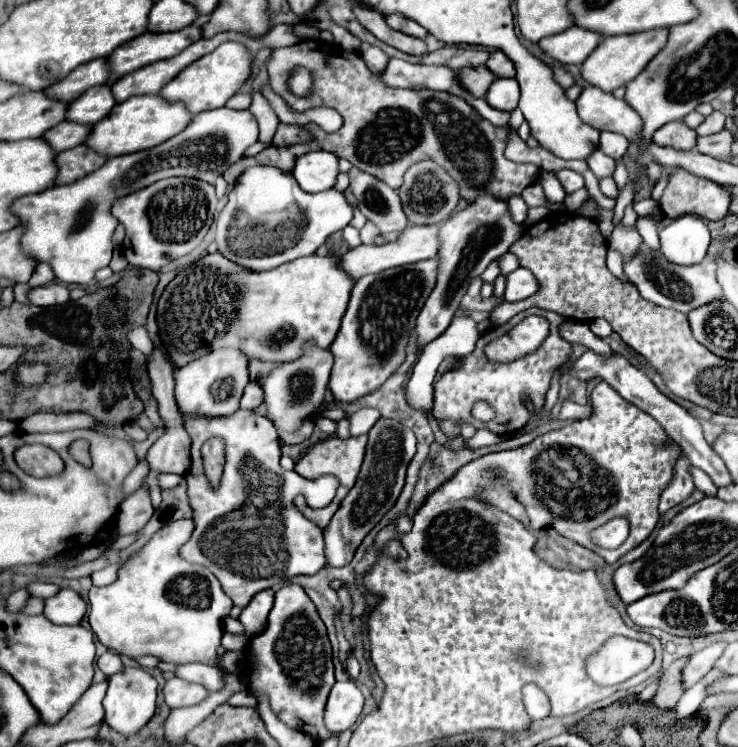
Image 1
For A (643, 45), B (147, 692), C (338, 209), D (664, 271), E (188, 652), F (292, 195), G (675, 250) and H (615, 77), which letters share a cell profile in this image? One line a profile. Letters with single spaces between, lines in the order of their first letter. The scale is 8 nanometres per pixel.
A H
B
C F
D
E
G

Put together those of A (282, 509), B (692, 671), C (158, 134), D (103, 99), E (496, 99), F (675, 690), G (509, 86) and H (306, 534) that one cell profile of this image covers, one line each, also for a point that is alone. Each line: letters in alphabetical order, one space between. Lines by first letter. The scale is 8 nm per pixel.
A H
B
C
D
E G
F

